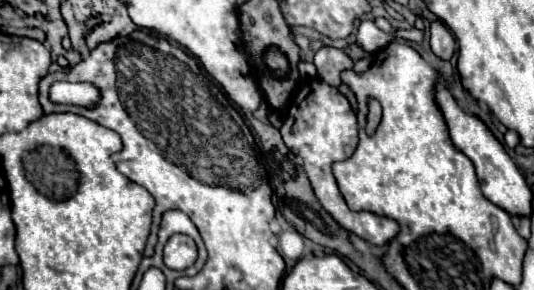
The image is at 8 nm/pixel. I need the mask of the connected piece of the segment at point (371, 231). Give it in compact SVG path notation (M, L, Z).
M314 78L306 82L310 90L306 92L302 102L296 102L288 110L288 118L284 120L280 132L284 138L284 144L302 158L302 168L310 180L310 186L314 190L314 196L322 204L322 208L348 232L360 236L362 240L374 244L374 246L384 246L398 234L398 224L390 218L382 218L370 212L352 212L332 176L332 164L346 160L354 154L358 146L358 128L356 128L356 114L350 108L348 100L338 92L338 88L332 88L330 84L322 82L320 78Z

